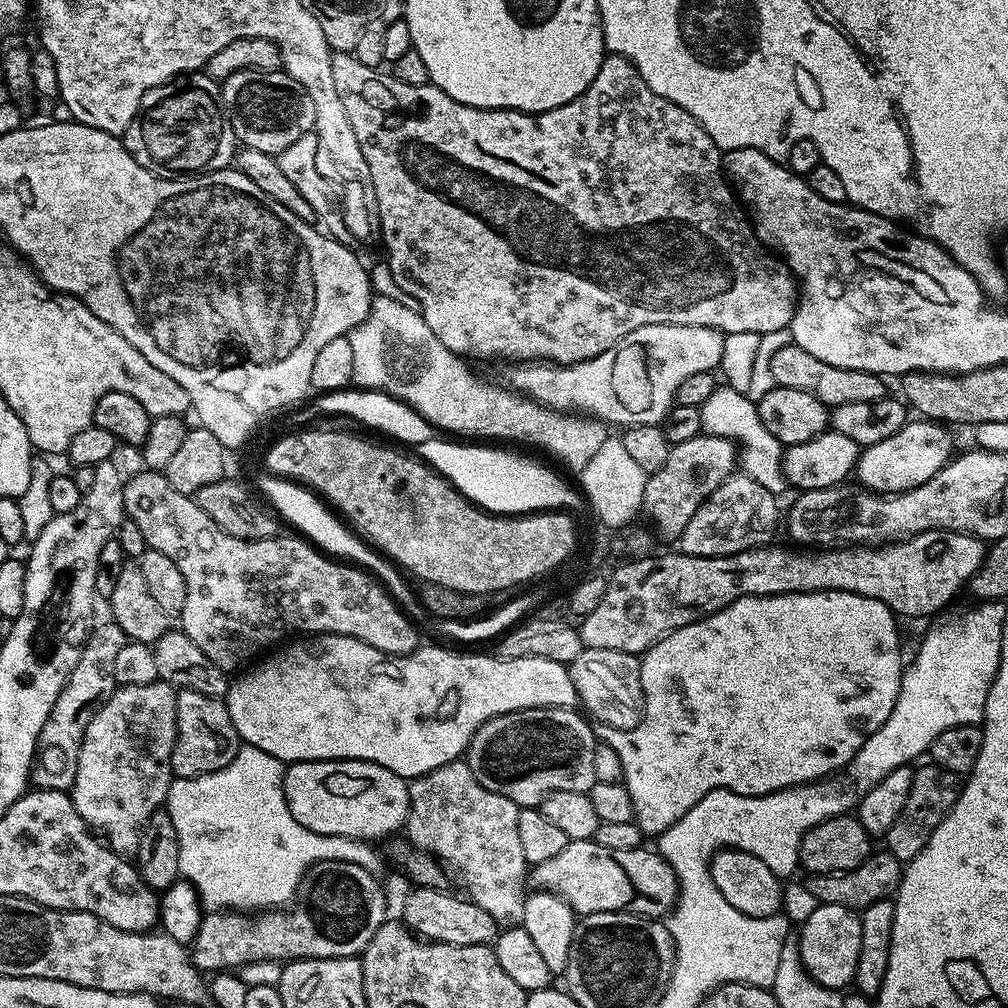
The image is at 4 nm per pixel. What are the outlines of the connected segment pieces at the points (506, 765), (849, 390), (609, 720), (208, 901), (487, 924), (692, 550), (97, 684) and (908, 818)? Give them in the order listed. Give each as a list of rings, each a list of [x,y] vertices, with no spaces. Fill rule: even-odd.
[[[523,708],[478,726],[466,753],[474,778],[486,790],[510,798],[520,809],[539,808],[550,793],[558,790],[588,793],[597,782],[594,750],[598,741],[593,725],[570,708]]]
[[[790,343],[782,346],[774,353],[770,361],[770,371],[774,376],[775,387],[790,390],[806,390],[806,394],[814,394],[829,409],[843,406],[845,402],[878,402],[889,395],[885,377],[866,370],[850,370],[842,366],[830,366],[830,362],[822,362],[822,358],[814,358],[802,346]]]
[[[584,647],[582,654],[578,654],[578,658],[567,665],[566,676],[571,691],[572,688],[576,691],[577,698],[584,703],[583,711],[596,724],[605,724],[611,728],[633,728],[640,724],[640,719],[644,717],[640,662],[641,657],[634,652]]]
[[[251,746],[241,747],[239,754],[234,758],[234,762],[230,762],[230,766],[226,766],[217,772],[211,772],[205,776],[195,776],[189,780],[179,778],[173,779],[168,798],[166,801],[166,810],[170,814],[170,818],[174,822],[174,830],[178,830],[178,862],[180,863],[180,875],[189,884],[195,888],[201,905],[208,910],[235,910],[241,914],[256,914],[261,910],[280,910],[285,907],[295,897],[298,886],[302,882],[302,878],[308,870],[314,867],[318,862],[326,862],[327,860],[337,860],[338,862],[350,862],[362,866],[370,873],[379,873],[380,856],[375,852],[375,847],[369,846],[367,843],[350,840],[347,836],[327,836],[326,834],[318,834],[314,830],[310,830],[306,826],[302,826],[290,814],[288,803],[284,797],[284,769],[285,765],[278,758],[274,758],[270,754],[266,754],[266,750],[258,750]]]
[[[427,886],[413,887],[413,892],[404,900],[402,923],[413,936],[433,944],[454,946],[491,945],[498,935],[498,922],[486,914],[473,900],[463,895],[451,896],[448,890]]]
[[[743,474],[728,476],[726,482],[722,482],[722,486],[718,486],[718,490],[714,490],[714,494],[710,494],[710,498],[706,498],[698,510],[694,510],[694,518],[686,522],[686,530],[682,530],[678,541],[679,551],[687,556],[733,556],[747,548],[763,548],[773,543],[776,523],[782,520],[782,508],[780,512],[776,500],[774,493],[759,482],[754,482],[754,478]]]
[[[114,622],[97,623],[91,629],[86,642],[80,651],[78,663],[70,678],[66,678],[66,686],[62,686],[62,694],[58,694],[58,702],[54,702],[54,710],[50,710],[50,718],[46,718],[46,726],[42,726],[42,734],[36,747],[36,764],[30,777],[37,789],[58,790],[68,792],[76,777],[78,754],[82,750],[82,738],[86,734],[86,726],[98,714],[102,705],[111,698],[118,685],[114,678],[116,655],[122,646],[129,644],[128,635]]]
[[[931,762],[925,764],[925,768],[915,769],[914,786],[910,786],[910,798],[906,798],[902,814],[898,814],[898,819],[894,822],[894,826],[890,826],[886,837],[887,851],[892,852],[894,858],[898,858],[901,862],[912,860],[922,850],[922,846],[930,842],[930,834],[938,830],[938,826],[960,796],[961,777],[945,768],[937,768]]]

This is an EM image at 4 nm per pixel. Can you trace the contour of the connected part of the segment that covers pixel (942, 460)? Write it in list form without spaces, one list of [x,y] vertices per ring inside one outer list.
[[[909,419],[898,434],[890,434],[890,438],[874,442],[861,451],[855,479],[868,491],[881,494],[909,492],[930,482],[930,478],[934,478],[934,474],[938,474],[938,470],[942,470],[953,455],[952,436],[948,432],[951,431],[935,420]]]

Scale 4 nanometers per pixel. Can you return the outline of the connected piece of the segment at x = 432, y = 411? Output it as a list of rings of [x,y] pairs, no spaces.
[[[377,295],[372,301],[368,317],[353,332],[348,333],[348,341],[354,350],[354,374],[352,384],[357,389],[372,389],[374,392],[385,392],[405,402],[409,408],[415,408],[429,421],[433,429],[445,428],[448,432],[457,432],[460,438],[480,438],[485,436],[488,442],[508,442],[529,444],[532,448],[541,448],[552,456],[557,456],[576,474],[584,471],[586,462],[594,458],[594,454],[606,442],[610,435],[609,425],[591,416],[581,416],[571,412],[555,412],[552,408],[544,408],[535,400],[521,396],[499,383],[491,384],[480,376],[475,376],[467,368],[465,361],[452,352],[426,326],[424,317],[411,303],[403,299],[395,300],[392,296]]]

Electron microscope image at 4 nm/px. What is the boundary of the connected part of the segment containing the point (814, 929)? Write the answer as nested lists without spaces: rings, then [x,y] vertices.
[[[833,904],[819,905],[801,925],[799,932],[798,943],[803,966],[820,985],[842,990],[846,984],[853,983],[862,944],[861,920],[853,909]]]

